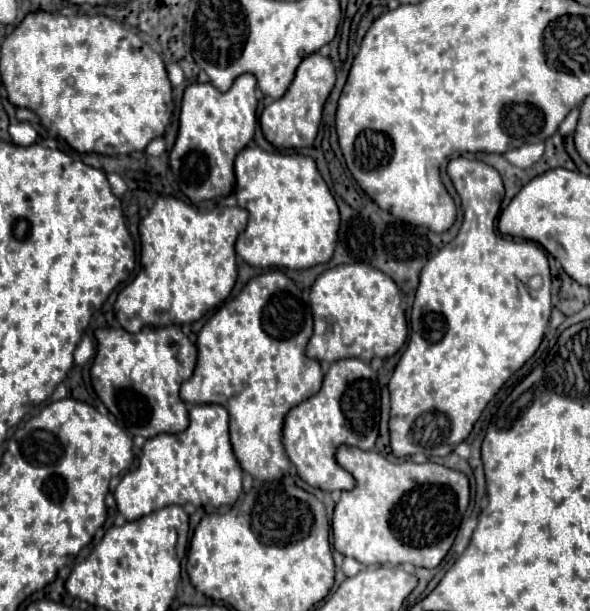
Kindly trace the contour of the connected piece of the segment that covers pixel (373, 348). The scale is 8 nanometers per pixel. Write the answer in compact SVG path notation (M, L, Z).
M340 264L326 270L316 278L310 290L314 336L308 342L306 354L330 364L340 358L360 358L370 362L374 356L394 356L408 336L401 304L402 293L394 280L368 264Z

